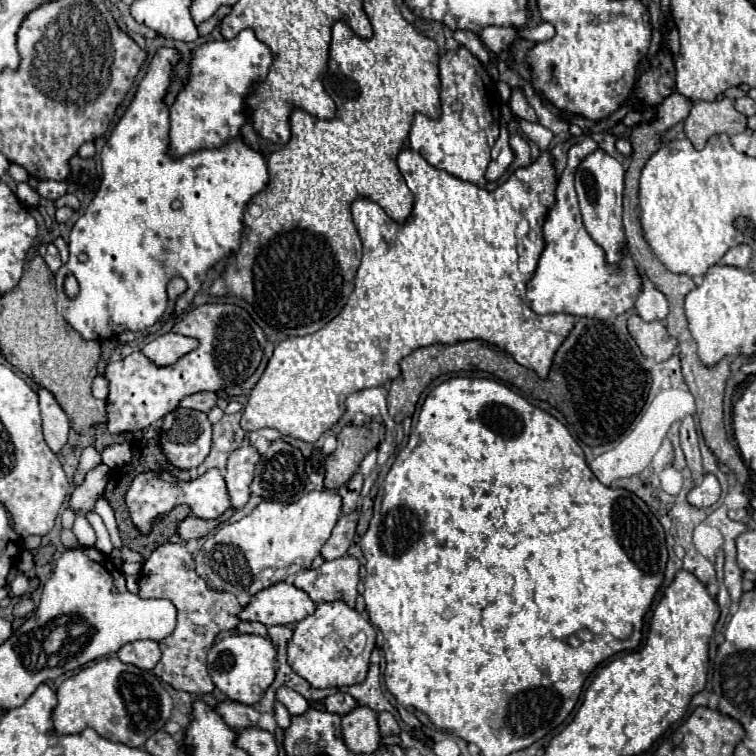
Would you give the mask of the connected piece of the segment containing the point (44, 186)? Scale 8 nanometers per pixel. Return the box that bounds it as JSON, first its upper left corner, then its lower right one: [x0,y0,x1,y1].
[38,180,68,201]

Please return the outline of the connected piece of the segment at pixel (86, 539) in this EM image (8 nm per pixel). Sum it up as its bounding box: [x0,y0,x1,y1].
[72,515,96,547]

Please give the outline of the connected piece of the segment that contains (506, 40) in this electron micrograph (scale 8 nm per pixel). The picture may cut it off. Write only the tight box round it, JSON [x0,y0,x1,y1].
[480,27,516,55]

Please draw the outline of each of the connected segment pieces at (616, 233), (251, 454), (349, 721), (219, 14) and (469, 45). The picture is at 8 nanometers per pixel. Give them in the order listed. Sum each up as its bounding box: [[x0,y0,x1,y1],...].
[[574,149,626,263],[224,445,260,509],[342,705,380,753],[198,5,230,35],[454,31,492,65]]

